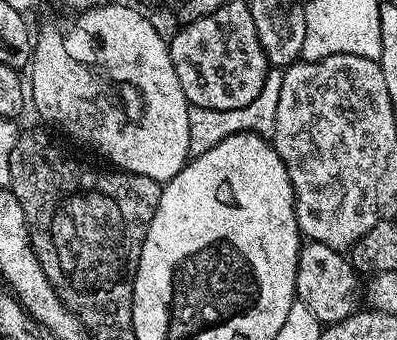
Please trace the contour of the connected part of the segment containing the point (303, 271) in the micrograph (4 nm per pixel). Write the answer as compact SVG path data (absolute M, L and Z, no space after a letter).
M307 241L298 254L297 301L303 302L323 324L344 320L359 309L360 286L358 290L358 279L360 279L359 275L351 265L351 259L345 253L334 250L328 244Z

